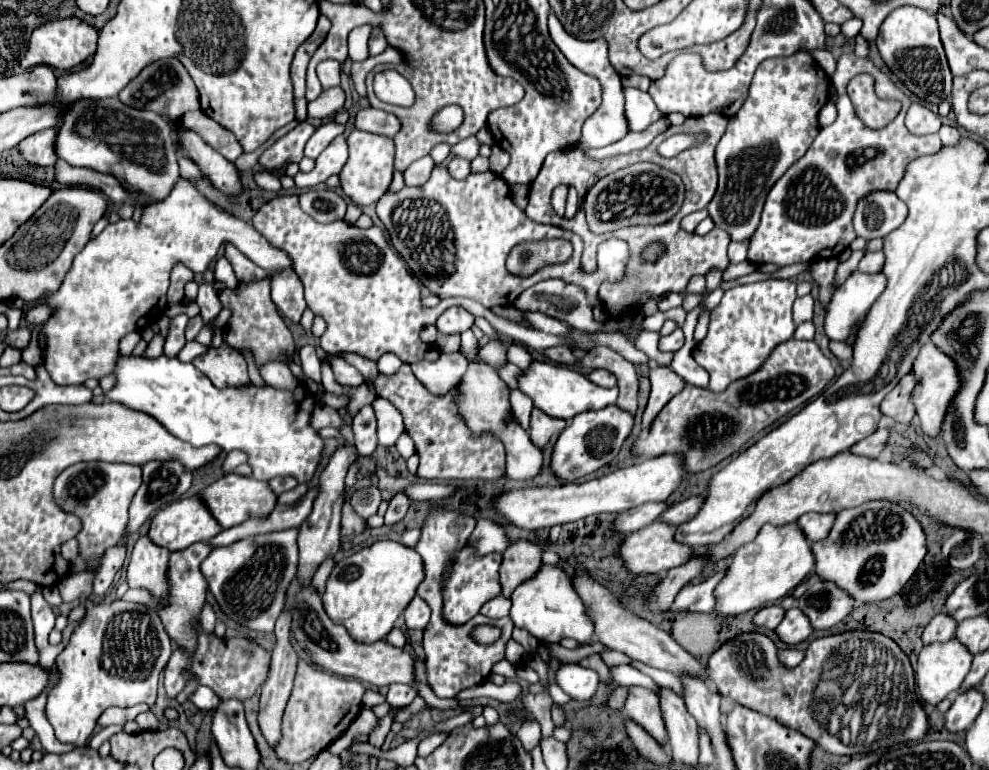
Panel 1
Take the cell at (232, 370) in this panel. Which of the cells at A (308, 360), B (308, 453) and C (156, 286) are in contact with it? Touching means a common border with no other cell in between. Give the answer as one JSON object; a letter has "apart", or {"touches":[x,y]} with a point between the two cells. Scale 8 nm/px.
{"A":"apart","B":{"touches":[213,383]},"C":"apart"}

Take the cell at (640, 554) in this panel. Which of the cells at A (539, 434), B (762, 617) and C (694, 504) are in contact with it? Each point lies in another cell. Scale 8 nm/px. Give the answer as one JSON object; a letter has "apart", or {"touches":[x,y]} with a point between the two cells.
{"A":"apart","B":"apart","C":{"touches":[668,522]}}

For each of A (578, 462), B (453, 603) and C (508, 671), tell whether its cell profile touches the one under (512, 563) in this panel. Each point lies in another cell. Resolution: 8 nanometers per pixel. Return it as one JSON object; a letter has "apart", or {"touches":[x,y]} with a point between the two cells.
{"A":"apart","B":{"touches":[498,574]},"C":"apart"}

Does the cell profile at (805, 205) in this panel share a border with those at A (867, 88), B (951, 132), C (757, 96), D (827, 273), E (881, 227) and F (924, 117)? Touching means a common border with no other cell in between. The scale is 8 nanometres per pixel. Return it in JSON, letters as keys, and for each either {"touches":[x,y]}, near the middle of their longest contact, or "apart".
{"A":{"touches":[877,96]},"B":{"touches":[940,140]},"C":{"touches":[781,176]},"D":{"touches":[824,258]},"E":{"touches":[859,199]},"F":{"touches":[909,130]}}

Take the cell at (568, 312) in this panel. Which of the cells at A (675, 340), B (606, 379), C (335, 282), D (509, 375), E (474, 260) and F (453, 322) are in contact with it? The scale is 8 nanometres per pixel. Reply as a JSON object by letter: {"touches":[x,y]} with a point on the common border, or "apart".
{"A":"apart","B":"apart","C":{"touches":[584,331]},"D":"apart","E":{"touches":[575,286]},"F":"apart"}

